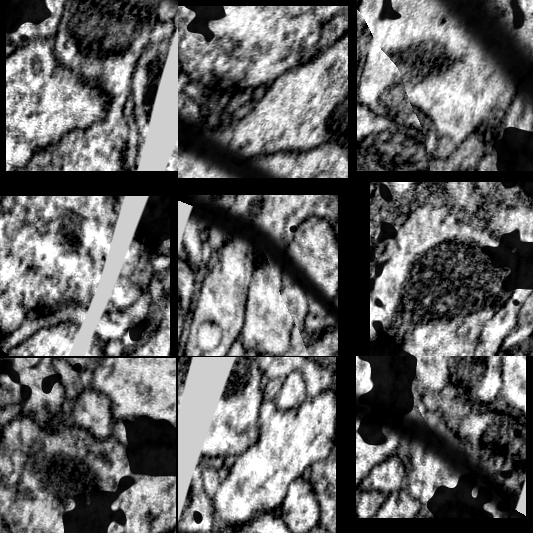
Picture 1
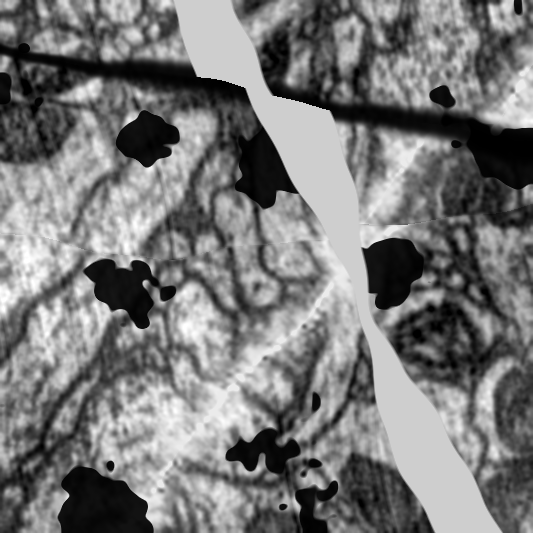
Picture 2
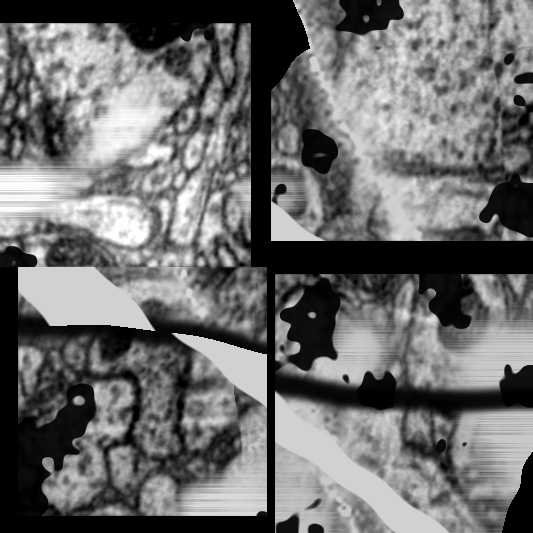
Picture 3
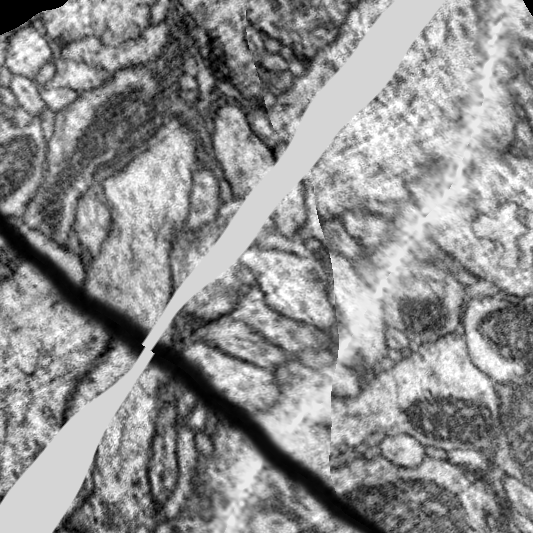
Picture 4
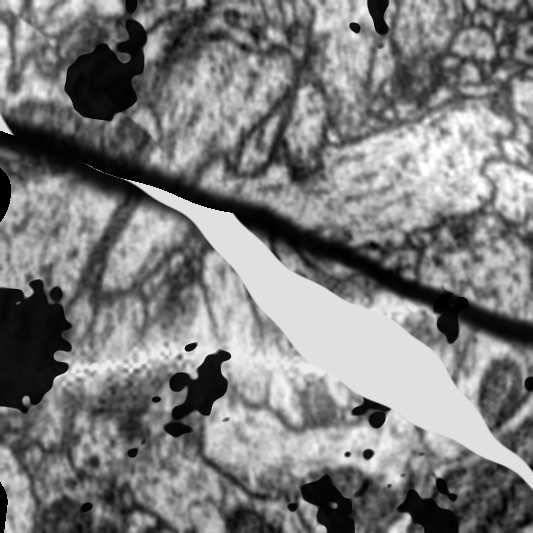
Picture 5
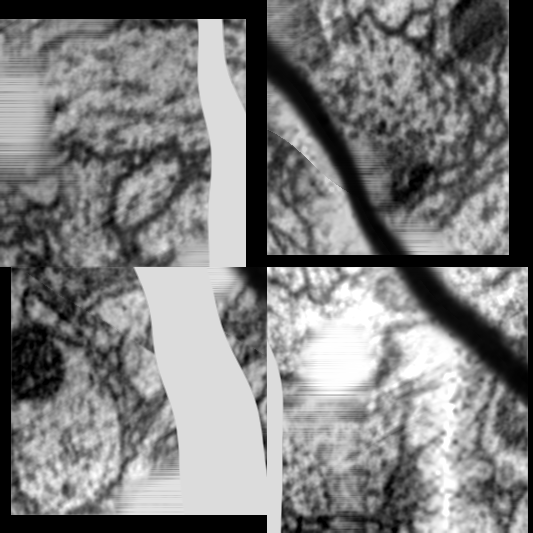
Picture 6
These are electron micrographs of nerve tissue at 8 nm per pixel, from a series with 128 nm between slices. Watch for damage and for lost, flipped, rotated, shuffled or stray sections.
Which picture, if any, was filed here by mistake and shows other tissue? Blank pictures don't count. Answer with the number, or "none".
3

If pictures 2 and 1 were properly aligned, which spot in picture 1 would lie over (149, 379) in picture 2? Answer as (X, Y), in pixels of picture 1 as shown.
(199, 68)

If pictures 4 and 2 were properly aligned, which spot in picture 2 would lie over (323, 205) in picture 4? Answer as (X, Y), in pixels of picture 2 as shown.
(314, 227)

